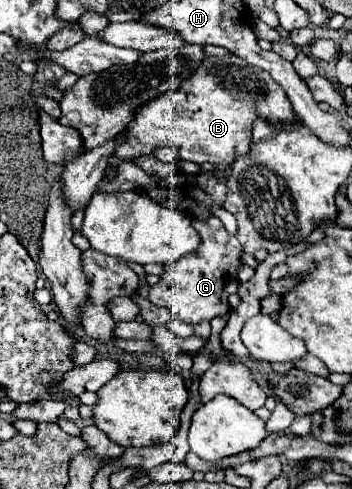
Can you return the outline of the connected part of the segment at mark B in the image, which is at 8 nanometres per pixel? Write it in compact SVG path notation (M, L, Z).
M235 55L205 57L203 65L183 81L183 89L175 89L175 93L167 91L139 105L113 157L133 161L151 155L159 147L171 147L183 161L229 165L249 151L251 125L257 117L265 117L271 123L291 123L295 113L283 87L275 83L267 71L251 67Z

